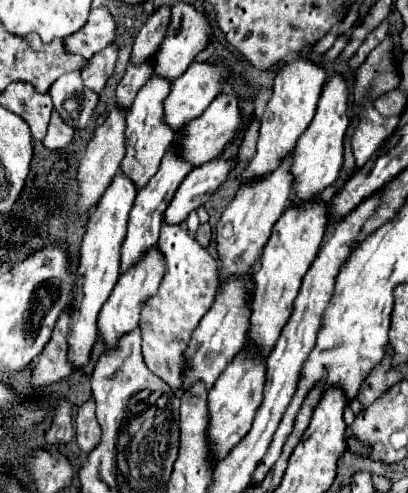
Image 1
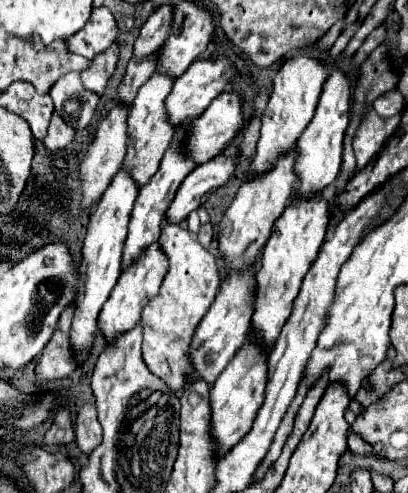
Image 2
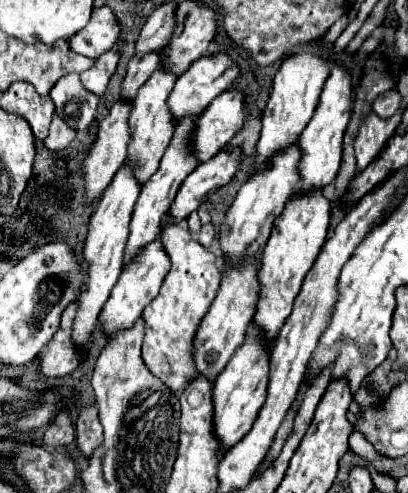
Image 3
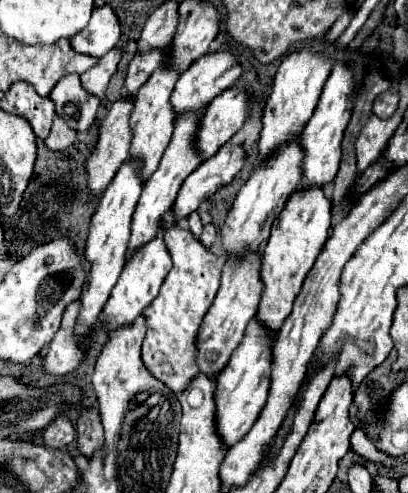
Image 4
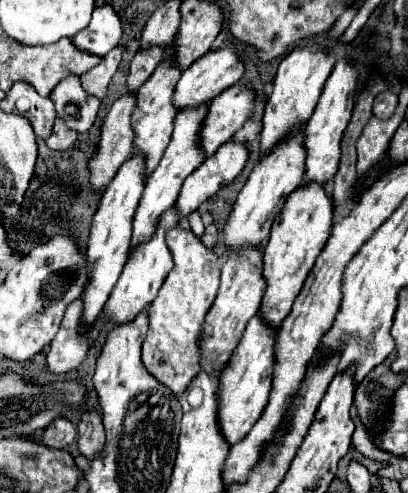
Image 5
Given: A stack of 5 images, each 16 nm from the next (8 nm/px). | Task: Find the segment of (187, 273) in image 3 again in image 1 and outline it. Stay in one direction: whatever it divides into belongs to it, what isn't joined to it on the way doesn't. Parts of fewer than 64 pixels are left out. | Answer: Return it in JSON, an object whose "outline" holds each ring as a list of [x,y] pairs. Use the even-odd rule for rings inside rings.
{"outline":[[[162,224],[158,248],[166,258],[168,270],[162,278],[158,294],[152,296],[142,308],[140,316],[142,354],[150,372],[160,376],[174,392],[178,392],[180,364],[184,364],[180,356],[184,356],[184,348],[188,348],[188,336],[192,336],[196,324],[208,312],[208,308],[214,302],[214,296],[218,294],[216,288],[218,262],[206,248],[196,244],[196,238],[182,224],[178,226]]]}

